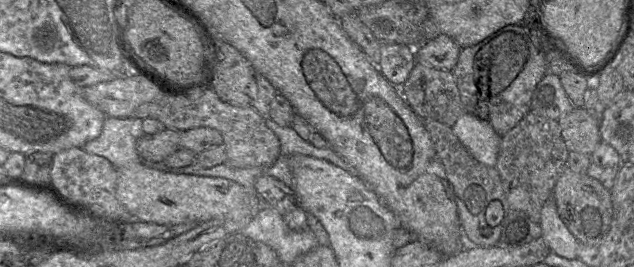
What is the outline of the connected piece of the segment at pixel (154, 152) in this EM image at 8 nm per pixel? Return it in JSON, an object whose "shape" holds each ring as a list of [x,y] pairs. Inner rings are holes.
{"shape":[[[168,128],[156,134],[144,134],[136,143],[137,152],[151,162],[163,162],[179,148],[180,132]]]}

